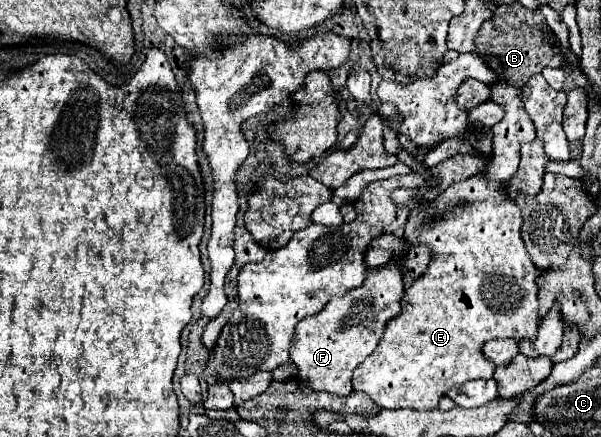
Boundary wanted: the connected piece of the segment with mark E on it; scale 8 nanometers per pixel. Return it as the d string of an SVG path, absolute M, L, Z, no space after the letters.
M507 83L493 85L491 99L503 107L505 117L491 127L493 159L485 171L473 175L471 179L453 183L447 187L447 191L441 193L441 197L425 205L429 209L435 207L441 219L425 225L429 211L413 209L405 223L405 237L413 245L425 245L433 251L431 263L427 271L405 289L401 297L401 313L387 321L377 349L353 373L353 389L369 395L371 401L381 409L435 409L441 397L445 397L453 385L461 385L471 379L493 377L495 363L491 363L483 353L483 345L487 341L507 337L523 339L537 335L537 269L521 241L521 211L507 193L507 183L519 167L521 143L531 143L535 139L533 123L529 123L529 117L517 99L517 89L519 87Z

